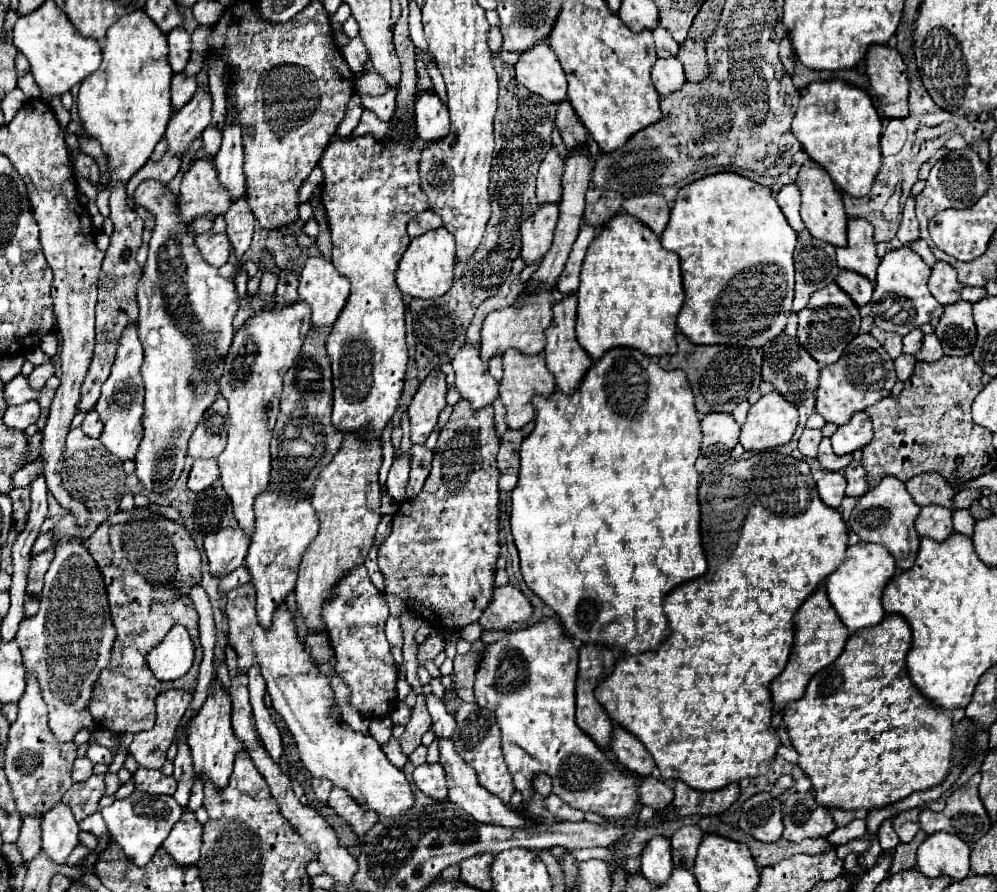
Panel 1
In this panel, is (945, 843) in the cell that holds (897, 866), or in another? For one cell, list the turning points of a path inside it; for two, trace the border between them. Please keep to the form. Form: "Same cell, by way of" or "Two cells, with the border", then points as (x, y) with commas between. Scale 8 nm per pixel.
Two cells, with the border (915, 869), (918, 848), (920, 847), (920, 844), (922, 844), (922, 842), (926, 840), (927, 835)

